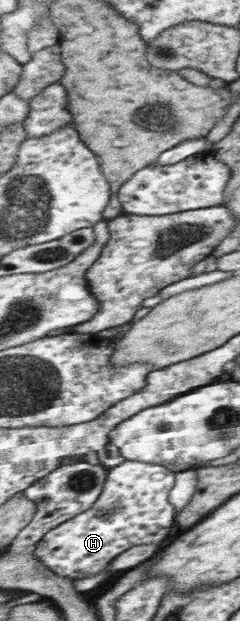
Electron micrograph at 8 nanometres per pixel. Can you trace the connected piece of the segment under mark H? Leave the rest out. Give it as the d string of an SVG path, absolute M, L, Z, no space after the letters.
M125 460L123 463L109 468L109 485L105 485L105 493L101 492L101 501L93 505L93 509L81 513L81 517L72 517L73 521L64 521L43 537L34 547L34 557L44 565L44 568L55 575L69 579L91 577L103 569L107 563L115 559L119 553L127 551L133 545L149 545L161 543L175 525L175 507L169 501L169 492L175 485L175 473L159 465L142 461Z

